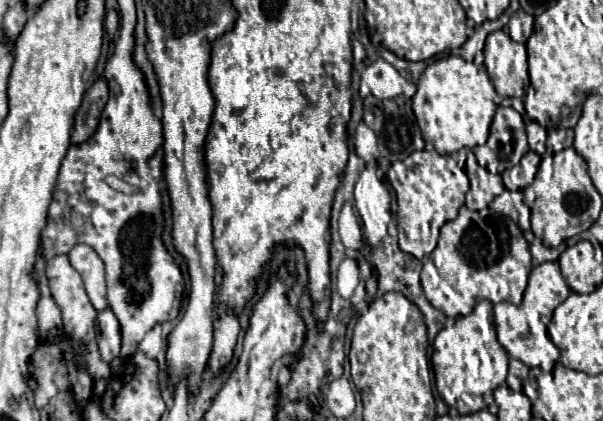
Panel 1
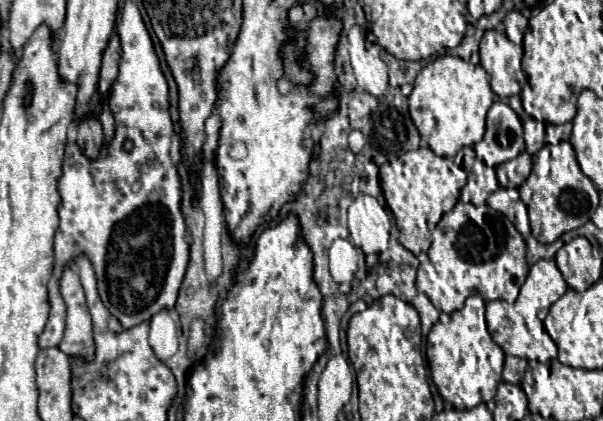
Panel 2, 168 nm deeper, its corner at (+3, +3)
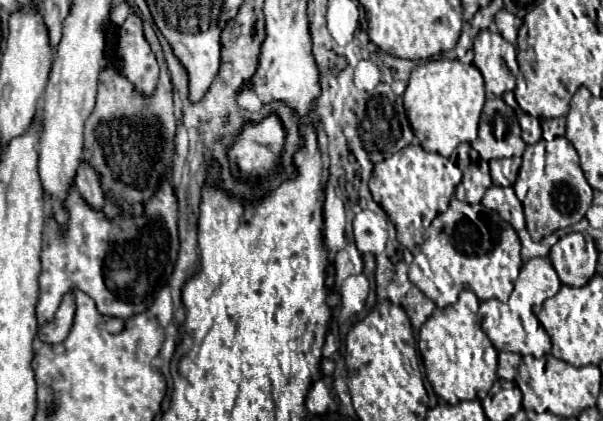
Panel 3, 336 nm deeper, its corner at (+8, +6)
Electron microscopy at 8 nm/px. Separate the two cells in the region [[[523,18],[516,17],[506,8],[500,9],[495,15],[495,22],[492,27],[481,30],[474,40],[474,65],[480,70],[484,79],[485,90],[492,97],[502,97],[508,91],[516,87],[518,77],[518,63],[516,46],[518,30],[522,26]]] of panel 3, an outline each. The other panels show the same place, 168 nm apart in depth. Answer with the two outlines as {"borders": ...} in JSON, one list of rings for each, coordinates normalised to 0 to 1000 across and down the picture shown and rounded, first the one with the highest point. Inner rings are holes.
{"borders":[[[[839,19],[829,21],[821,36],[819,69],[824,76],[833,81],[833,88],[847,107],[857,102],[859,71],[866,62],[867,43],[856,40],[846,26],[841,26]]],[[[811,64],[798,71],[786,95],[786,154],[796,166],[803,188],[804,214],[816,230],[833,230],[842,216],[851,216],[856,207],[859,183],[859,150],[856,133],[856,109],[847,107],[833,88],[823,69]]]]}

